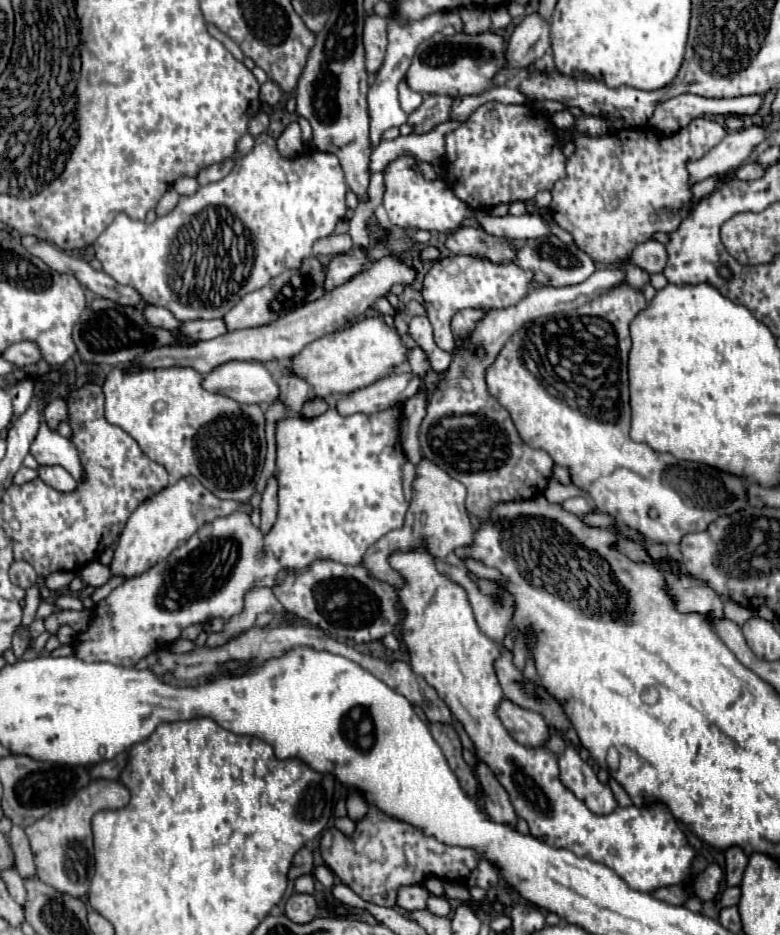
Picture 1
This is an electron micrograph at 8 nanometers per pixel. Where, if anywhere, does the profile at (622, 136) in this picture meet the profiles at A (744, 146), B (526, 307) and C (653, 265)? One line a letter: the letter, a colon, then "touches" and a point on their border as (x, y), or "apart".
A: touches (701, 157)
B: touches (614, 264)
C: touches (636, 245)

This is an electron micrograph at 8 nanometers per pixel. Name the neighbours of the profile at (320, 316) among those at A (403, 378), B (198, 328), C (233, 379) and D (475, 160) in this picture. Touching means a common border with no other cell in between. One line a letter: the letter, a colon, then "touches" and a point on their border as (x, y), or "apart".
A: apart
B: touches (212, 339)
C: touches (235, 360)
D: apart

